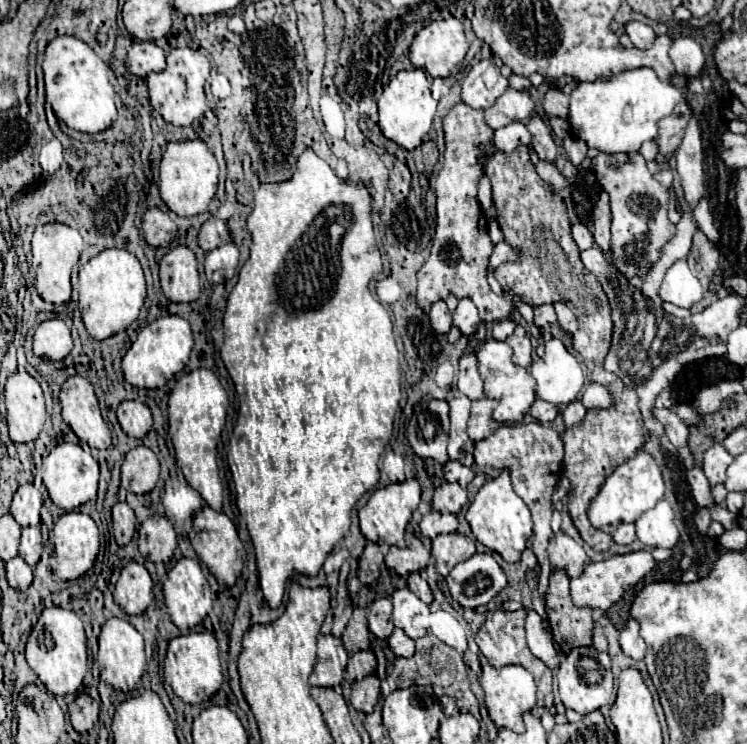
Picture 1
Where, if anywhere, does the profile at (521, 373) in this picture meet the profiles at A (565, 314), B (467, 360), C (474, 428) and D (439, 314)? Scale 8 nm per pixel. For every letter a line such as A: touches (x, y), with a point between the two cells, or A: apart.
A: apart
B: touches (479, 374)
C: touches (494, 409)
D: apart

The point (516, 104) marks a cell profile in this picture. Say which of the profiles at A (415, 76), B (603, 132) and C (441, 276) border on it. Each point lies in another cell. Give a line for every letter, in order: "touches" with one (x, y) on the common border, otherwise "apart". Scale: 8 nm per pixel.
A: apart
B: apart
C: touches (486, 123)

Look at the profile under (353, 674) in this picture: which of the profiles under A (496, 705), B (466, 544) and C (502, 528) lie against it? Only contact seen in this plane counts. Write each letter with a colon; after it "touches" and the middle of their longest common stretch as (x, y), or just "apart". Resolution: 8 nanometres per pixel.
A: apart
B: apart
C: apart

